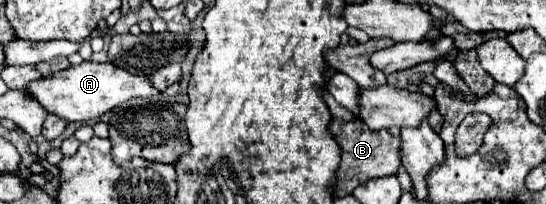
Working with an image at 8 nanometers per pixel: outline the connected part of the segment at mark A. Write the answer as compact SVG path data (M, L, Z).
M81 62L77 66L69 66L61 72L55 72L51 76L39 78L31 84L27 84L25 90L29 96L33 96L49 114L55 114L63 118L65 122L89 122L93 118L99 118L101 114L109 112L111 108L119 106L121 102L129 98L147 98L151 94L157 94L157 90L149 84L145 76L129 74L113 64L97 64L97 62Z

